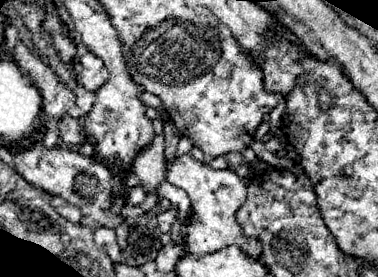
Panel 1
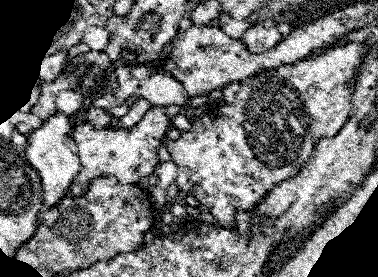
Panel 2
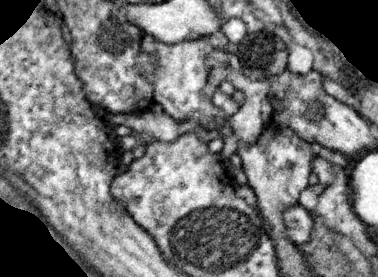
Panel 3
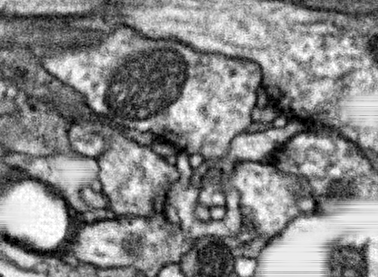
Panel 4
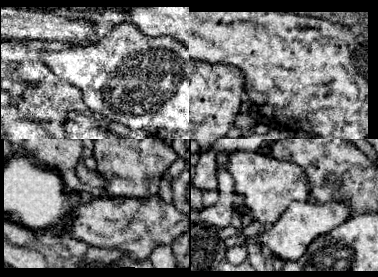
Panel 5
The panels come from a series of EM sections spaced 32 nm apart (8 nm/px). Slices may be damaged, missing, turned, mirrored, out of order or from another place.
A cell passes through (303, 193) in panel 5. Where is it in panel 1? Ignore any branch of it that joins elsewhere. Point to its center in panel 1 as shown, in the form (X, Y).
(216, 196)

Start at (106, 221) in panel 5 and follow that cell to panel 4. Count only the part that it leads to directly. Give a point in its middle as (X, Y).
(147, 244)

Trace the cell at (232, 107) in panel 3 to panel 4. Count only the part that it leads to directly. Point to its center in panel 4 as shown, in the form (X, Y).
(211, 195)

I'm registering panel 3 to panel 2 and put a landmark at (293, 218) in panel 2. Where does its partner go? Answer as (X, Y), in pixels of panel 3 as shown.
(118, 256)

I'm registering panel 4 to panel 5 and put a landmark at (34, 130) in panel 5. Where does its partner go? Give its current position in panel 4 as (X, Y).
(41, 137)

